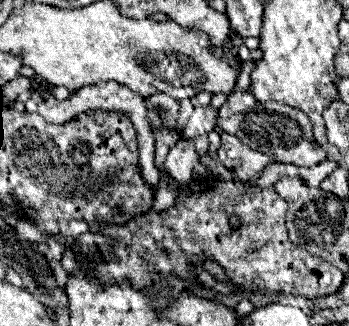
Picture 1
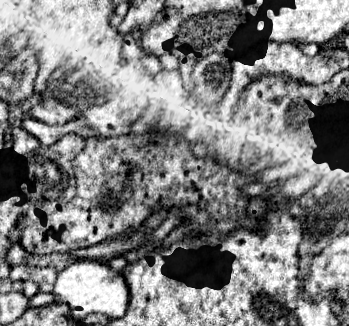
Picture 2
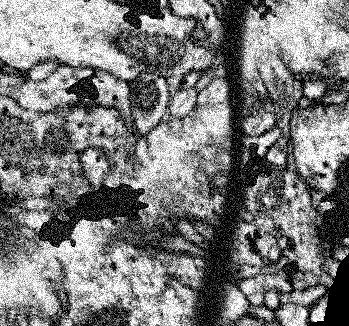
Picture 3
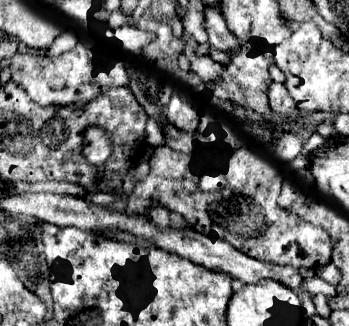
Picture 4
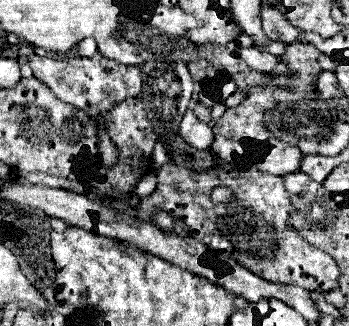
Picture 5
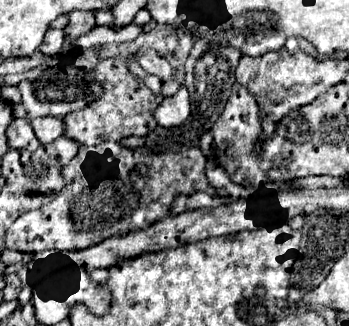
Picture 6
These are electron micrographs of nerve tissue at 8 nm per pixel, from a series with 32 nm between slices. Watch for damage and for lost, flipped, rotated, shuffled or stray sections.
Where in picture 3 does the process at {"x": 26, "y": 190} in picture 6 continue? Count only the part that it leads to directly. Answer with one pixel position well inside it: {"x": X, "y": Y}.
{"x": 280, "y": 200}

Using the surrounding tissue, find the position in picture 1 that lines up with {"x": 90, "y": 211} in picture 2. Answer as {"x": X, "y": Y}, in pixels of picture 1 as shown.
{"x": 274, "y": 254}

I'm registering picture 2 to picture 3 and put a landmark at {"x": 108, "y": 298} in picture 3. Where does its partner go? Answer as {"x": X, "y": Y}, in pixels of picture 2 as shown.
{"x": 263, "y": 279}

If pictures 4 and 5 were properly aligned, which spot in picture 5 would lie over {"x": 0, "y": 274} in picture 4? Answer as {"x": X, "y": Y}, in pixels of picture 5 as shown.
{"x": 5, "y": 265}

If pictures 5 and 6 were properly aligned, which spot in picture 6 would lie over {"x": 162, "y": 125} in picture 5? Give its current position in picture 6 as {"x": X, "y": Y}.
{"x": 208, "y": 111}

